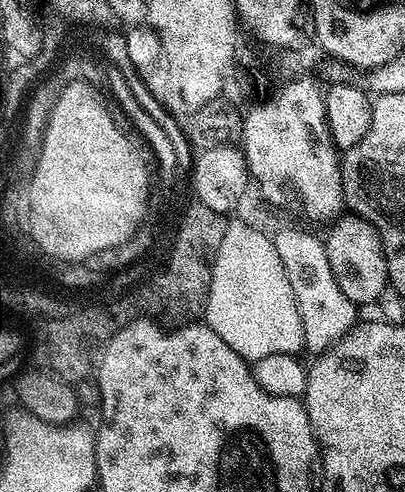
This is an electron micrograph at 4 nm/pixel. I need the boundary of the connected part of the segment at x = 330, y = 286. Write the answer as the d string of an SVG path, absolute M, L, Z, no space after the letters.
M281 231L272 236L272 241L279 253L279 261L283 261L287 281L291 281L291 289L295 293L306 344L310 348L328 348L348 331L353 330L359 319L358 304L352 303L343 293L343 289L339 289L331 273L331 265L327 261L325 244L318 236L316 239L309 231Z

